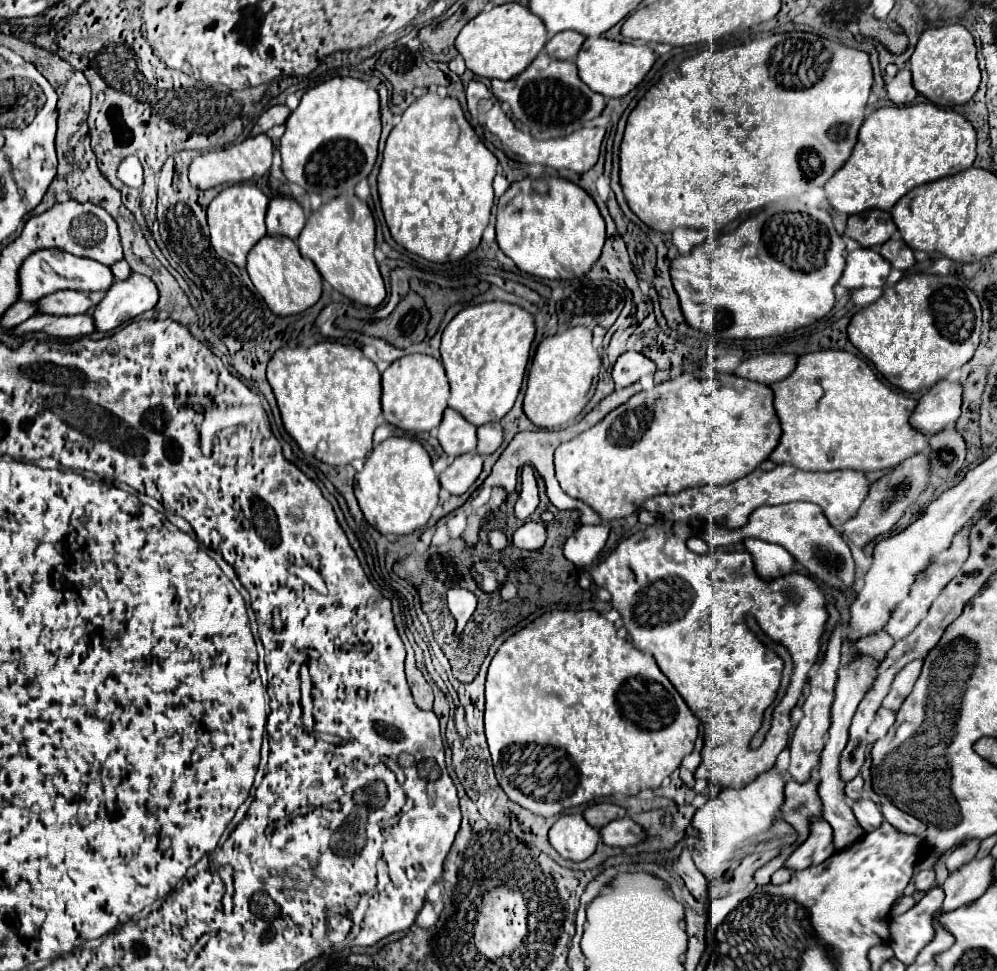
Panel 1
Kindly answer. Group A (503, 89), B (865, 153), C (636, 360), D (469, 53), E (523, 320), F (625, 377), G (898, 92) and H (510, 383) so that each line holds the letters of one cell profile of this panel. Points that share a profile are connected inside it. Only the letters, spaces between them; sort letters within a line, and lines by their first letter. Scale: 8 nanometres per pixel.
A
B
C F
D
E H
G

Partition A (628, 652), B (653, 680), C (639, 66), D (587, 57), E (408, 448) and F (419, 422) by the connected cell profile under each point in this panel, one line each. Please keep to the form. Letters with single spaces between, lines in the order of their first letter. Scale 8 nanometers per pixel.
A B
C D
E
F

